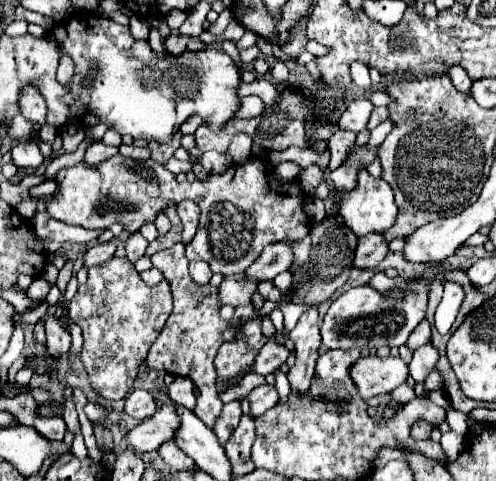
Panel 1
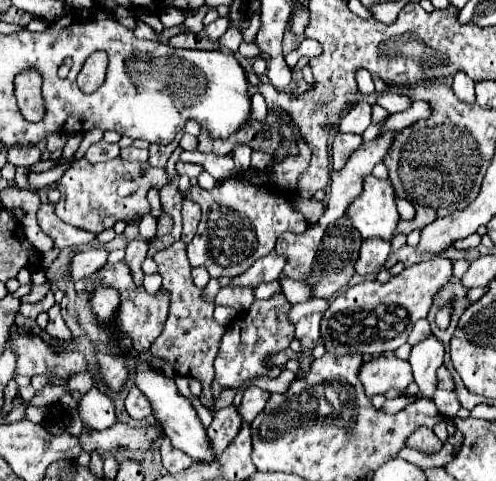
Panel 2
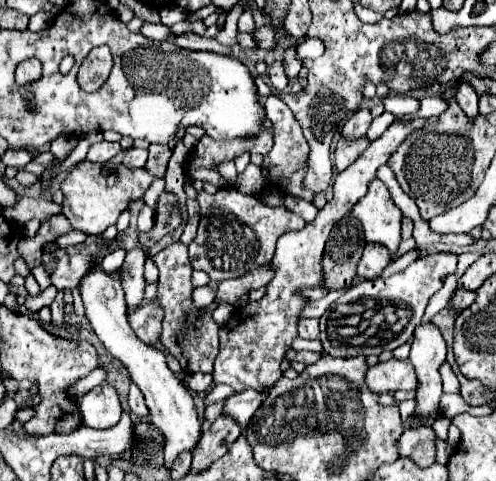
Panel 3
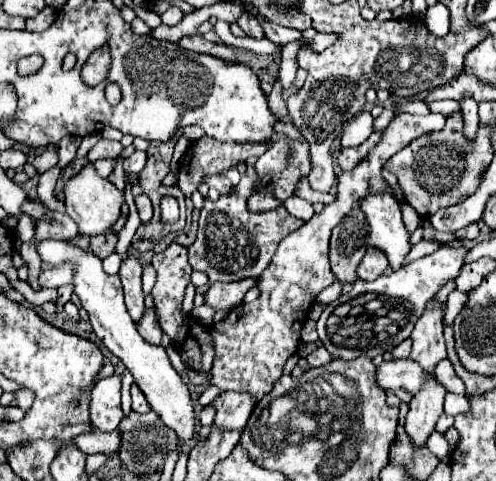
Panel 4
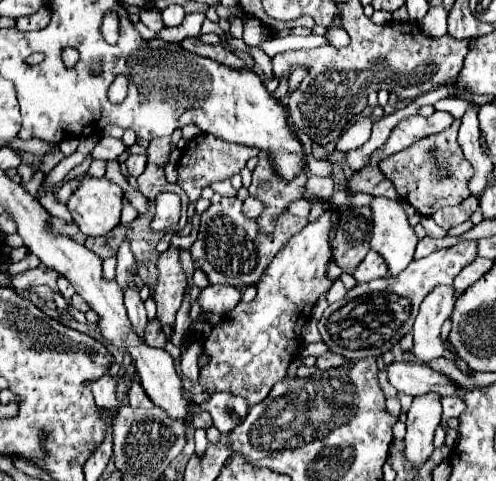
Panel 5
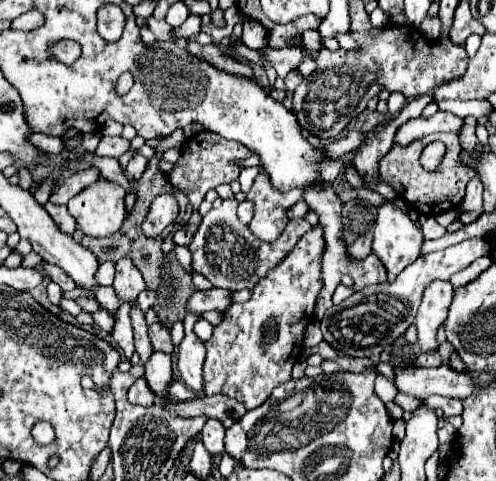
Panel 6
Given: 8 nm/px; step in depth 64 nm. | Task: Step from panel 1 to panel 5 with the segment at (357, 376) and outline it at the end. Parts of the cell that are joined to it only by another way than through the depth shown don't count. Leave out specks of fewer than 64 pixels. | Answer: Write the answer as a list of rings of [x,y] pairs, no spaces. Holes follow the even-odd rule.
[[[408,360],[392,362],[386,366],[386,374],[388,374],[388,382],[398,392],[410,396],[420,396],[426,392],[438,392],[440,396],[458,394],[458,388],[452,380],[448,380],[446,376],[434,372],[432,368],[420,362],[408,362]]]

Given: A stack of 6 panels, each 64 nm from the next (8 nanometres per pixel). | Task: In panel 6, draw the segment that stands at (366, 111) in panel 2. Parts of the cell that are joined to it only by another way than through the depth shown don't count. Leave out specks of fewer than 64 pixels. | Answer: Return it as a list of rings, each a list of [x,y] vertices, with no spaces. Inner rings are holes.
[[[350,130],[344,138],[336,140],[336,142],[330,144],[330,146],[326,146],[326,154],[328,154],[328,158],[336,160],[338,156],[356,150],[364,140],[366,140],[366,132],[362,132],[362,130]]]

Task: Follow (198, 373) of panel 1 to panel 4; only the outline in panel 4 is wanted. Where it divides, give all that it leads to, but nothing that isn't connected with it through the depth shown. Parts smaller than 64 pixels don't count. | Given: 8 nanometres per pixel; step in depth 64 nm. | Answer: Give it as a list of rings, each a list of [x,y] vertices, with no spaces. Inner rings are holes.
[[[172,242],[166,250],[162,250],[160,254],[154,254],[152,264],[158,272],[158,280],[152,288],[152,296],[156,304],[156,316],[160,318],[160,326],[164,334],[170,338],[172,346],[178,350],[184,364],[188,364],[196,372],[200,370],[208,372],[214,360],[214,344],[212,344],[212,332],[210,332],[212,328],[200,324],[192,316],[182,314],[182,300],[184,300],[184,292],[186,292],[186,286],[190,284],[190,274],[192,274],[192,268],[188,264],[188,248]]]

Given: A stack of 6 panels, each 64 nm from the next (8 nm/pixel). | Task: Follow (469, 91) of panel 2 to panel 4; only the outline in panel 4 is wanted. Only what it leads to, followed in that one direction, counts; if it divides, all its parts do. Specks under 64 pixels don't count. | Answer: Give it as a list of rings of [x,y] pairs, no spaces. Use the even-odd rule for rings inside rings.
[[[472,98],[460,100],[460,110],[464,114],[464,132],[472,140],[478,130],[478,102]]]

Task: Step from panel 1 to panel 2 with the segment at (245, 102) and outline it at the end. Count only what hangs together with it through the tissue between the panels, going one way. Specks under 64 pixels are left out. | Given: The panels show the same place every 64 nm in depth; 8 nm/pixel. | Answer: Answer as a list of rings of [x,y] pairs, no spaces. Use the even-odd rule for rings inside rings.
[[[254,94],[254,96],[252,96],[252,112],[250,112],[250,118],[254,118],[254,120],[264,120],[264,118],[266,118],[266,112],[268,112],[268,108],[266,108],[264,98],[262,98],[260,94]]]

